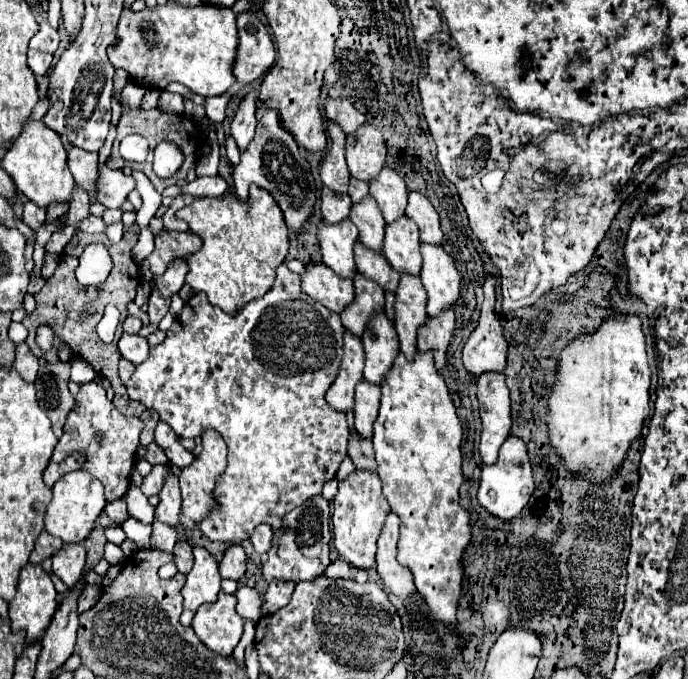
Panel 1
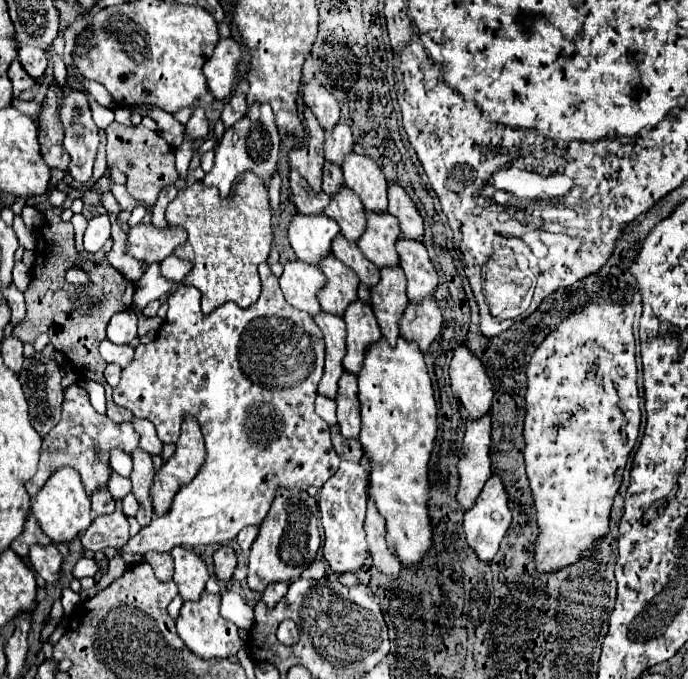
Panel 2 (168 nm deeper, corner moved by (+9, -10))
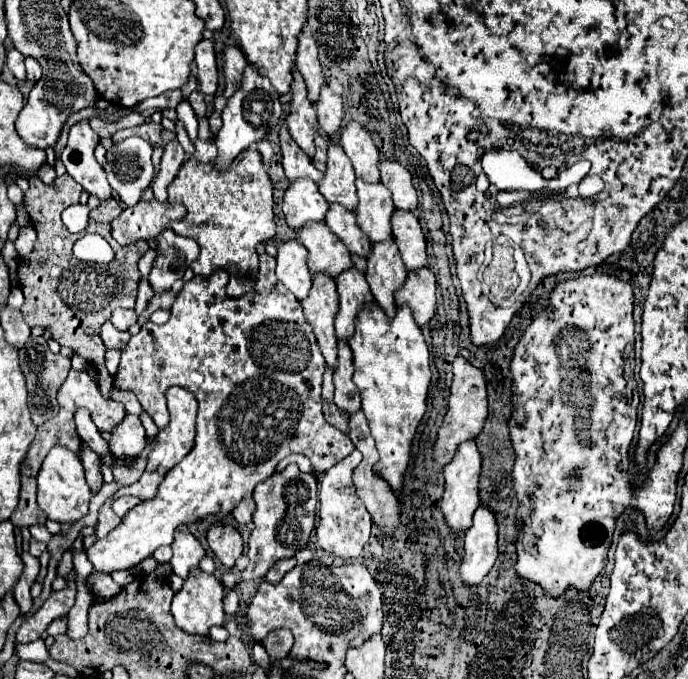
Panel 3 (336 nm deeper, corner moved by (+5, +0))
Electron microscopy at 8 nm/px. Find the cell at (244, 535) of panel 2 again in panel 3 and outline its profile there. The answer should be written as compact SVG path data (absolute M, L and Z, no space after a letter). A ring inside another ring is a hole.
M243 499L243 505L239 509L235 509L233 517L239 525L249 527L253 523L253 511L255 511L255 501L253 499Z

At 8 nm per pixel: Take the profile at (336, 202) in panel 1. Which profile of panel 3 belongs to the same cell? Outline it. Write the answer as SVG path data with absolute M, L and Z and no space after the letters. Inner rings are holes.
M287 125L281 127L281 153L283 153L283 169L289 181L295 179L311 179L313 183L319 183L323 179L323 173L313 167L311 159L295 145L291 135L287 133Z

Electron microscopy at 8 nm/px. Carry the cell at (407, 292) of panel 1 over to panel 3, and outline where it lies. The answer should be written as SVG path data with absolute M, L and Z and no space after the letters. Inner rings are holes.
M395 241L373 243L371 255L367 257L367 281L377 305L385 311L389 319L395 317L395 291L403 287L407 279L407 269L403 265L401 253Z

